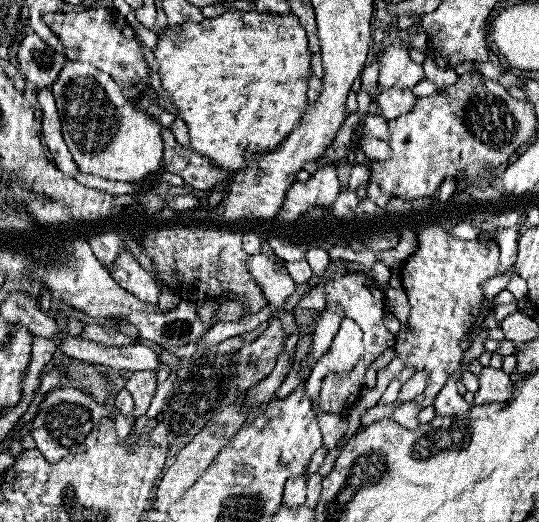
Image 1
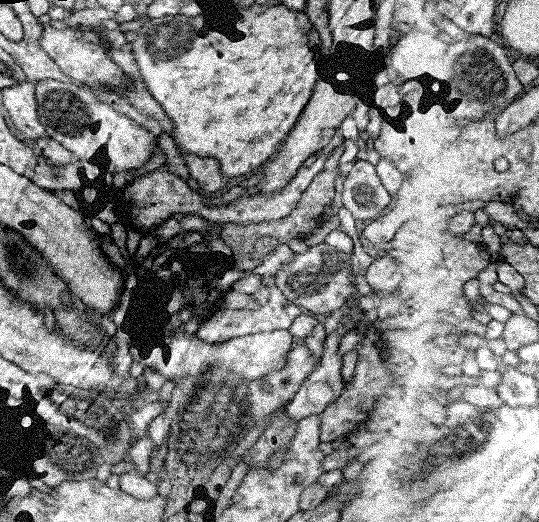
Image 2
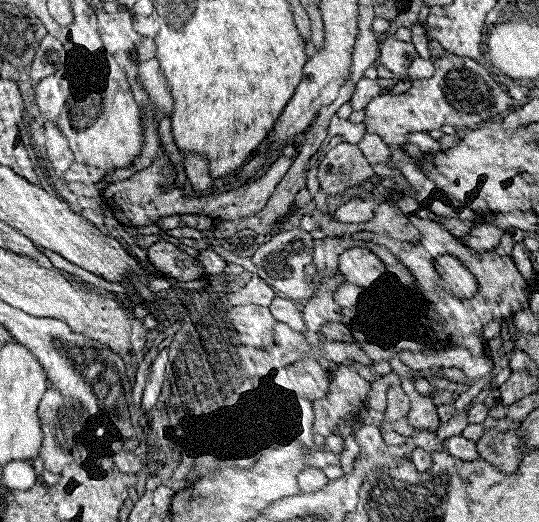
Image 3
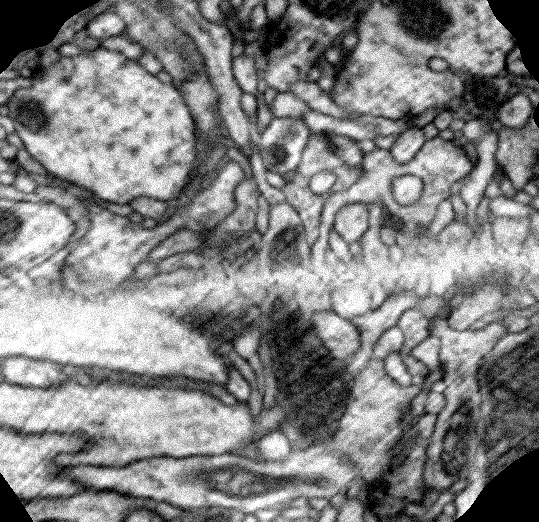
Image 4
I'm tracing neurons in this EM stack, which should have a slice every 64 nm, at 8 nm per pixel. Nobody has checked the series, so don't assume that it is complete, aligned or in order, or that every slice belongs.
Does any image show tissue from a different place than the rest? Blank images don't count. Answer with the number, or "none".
none

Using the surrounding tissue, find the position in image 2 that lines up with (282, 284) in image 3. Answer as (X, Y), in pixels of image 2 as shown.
(309, 299)

